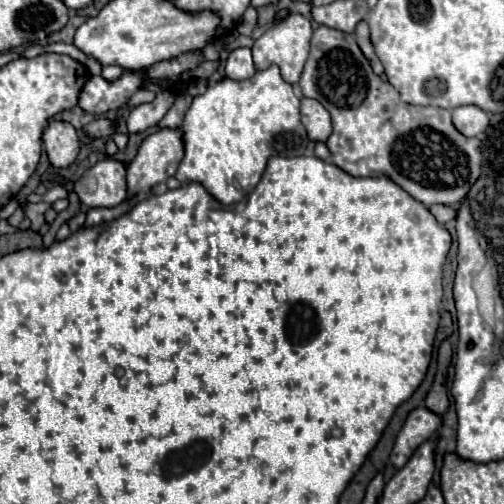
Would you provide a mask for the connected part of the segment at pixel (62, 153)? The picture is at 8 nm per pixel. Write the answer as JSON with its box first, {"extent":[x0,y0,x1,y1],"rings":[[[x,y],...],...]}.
{"extent":[42,120,82,168],"rings":[[[52,120],[46,126],[42,140],[46,146],[46,154],[50,158],[50,164],[54,168],[68,168],[76,160],[82,146],[74,126],[60,120]]]}

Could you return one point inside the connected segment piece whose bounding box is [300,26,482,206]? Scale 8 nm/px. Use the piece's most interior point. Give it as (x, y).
(417, 146)

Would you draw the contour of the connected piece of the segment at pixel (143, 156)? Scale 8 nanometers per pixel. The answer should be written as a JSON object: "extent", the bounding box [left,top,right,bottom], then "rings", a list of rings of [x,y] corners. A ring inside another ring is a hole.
{"extent":[128,130,182,196],"rings":[[[160,130],[150,134],[140,144],[136,158],[128,164],[128,196],[148,194],[154,184],[166,182],[170,176],[174,176],[180,160],[182,160],[182,134],[178,134],[178,130]]]}

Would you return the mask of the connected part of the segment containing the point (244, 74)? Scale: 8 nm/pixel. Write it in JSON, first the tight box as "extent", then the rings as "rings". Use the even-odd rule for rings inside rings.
{"extent":[226,48,256,80],"rings":[[[236,48],[230,52],[226,60],[226,76],[232,80],[246,80],[252,78],[256,72],[256,66],[252,62],[252,50],[250,48]]]}

